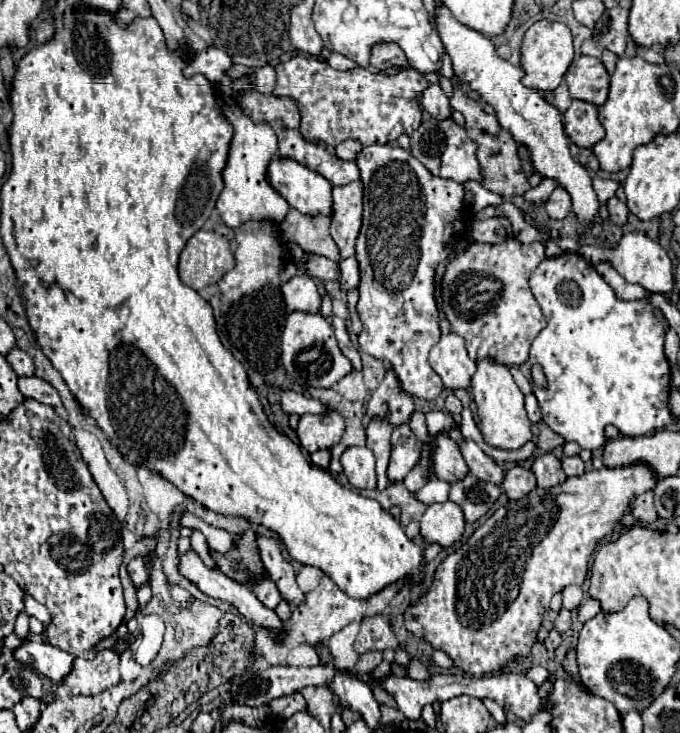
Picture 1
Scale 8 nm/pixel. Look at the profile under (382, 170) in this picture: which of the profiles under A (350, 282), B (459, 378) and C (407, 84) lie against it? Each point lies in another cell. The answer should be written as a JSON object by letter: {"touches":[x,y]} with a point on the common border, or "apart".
{"A":{"touches":[359,270]},"B":{"touches":[431,366]},"C":{"touches":[379,144]}}

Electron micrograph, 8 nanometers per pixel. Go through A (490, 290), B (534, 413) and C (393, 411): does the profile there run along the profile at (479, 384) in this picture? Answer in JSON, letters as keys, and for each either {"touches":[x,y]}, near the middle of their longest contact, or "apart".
{"A":{"touches":[493,361]},"B":{"touches":[525,410]},"C":"apart"}

